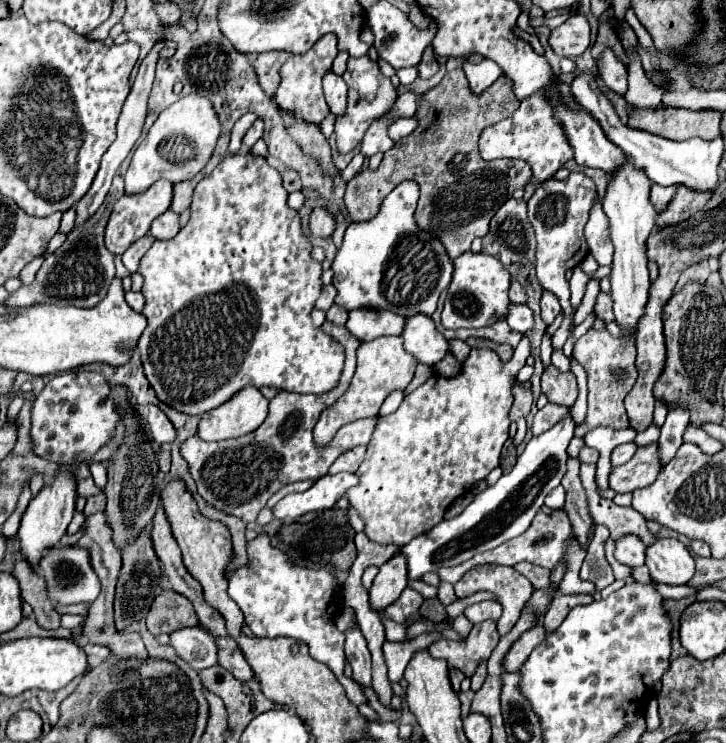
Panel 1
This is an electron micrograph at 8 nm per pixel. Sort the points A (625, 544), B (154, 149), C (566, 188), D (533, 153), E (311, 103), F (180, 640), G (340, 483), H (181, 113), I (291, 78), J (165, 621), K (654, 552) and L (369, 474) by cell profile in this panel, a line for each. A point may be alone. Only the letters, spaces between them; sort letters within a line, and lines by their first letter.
A
B H
C
D
E I
F
G
J
K
L

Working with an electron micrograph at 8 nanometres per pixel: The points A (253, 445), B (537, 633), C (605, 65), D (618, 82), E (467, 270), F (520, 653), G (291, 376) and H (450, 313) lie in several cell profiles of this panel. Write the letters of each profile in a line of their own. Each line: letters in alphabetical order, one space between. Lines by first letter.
A
B F
C D
E H
G

